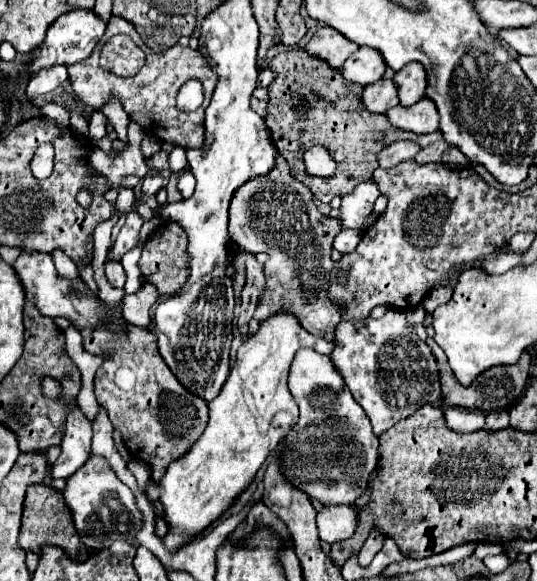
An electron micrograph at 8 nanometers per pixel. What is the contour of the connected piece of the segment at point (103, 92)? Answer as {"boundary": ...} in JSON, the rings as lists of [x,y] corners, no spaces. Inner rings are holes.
{"boundary":[[[111,16],[109,28],[107,28],[105,36],[101,38],[101,44],[95,48],[95,52],[91,52],[91,56],[85,58],[83,62],[69,64],[67,72],[69,72],[69,80],[71,80],[71,88],[73,88],[75,96],[81,102],[85,102],[87,106],[101,110],[107,102],[119,100],[123,110],[127,112],[127,116],[133,122],[137,122],[141,128],[145,128],[149,136],[157,136],[161,142],[171,142],[171,144],[187,146],[187,148],[199,148],[201,146],[203,114],[205,114],[205,108],[209,106],[213,88],[217,84],[217,74],[205,64],[205,58],[199,54],[199,50],[191,50],[191,48],[183,48],[183,46],[175,44],[163,56],[155,56],[155,52],[149,52],[149,48],[143,44],[141,36],[137,34],[137,30],[131,22],[127,22],[125,18],[119,18],[119,16]],[[113,34],[129,34],[133,38],[133,42],[147,56],[145,66],[131,78],[121,80],[121,78],[113,76],[109,72],[103,72],[101,66],[99,66],[99,52],[101,52],[105,40],[109,40]],[[189,78],[197,78],[205,84],[205,102],[195,112],[181,112],[181,110],[175,108],[175,92]]]}

